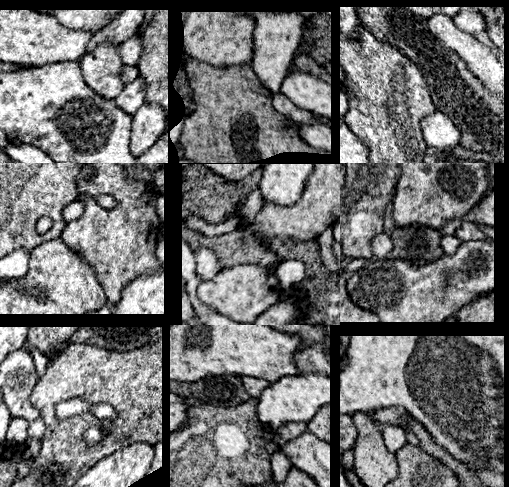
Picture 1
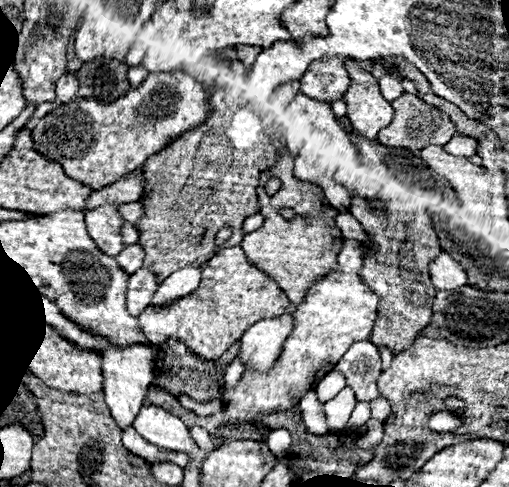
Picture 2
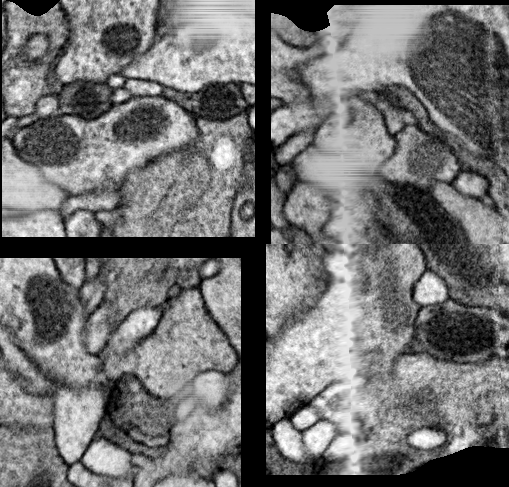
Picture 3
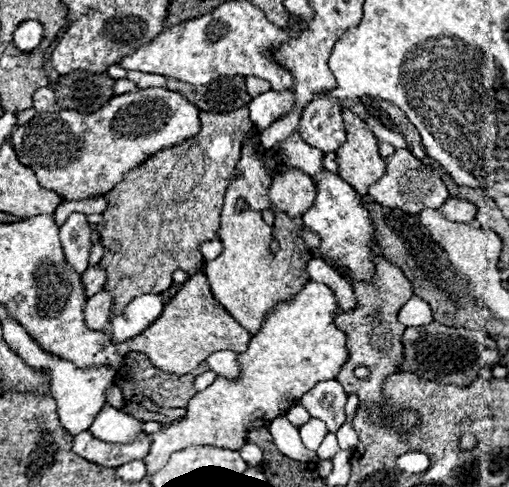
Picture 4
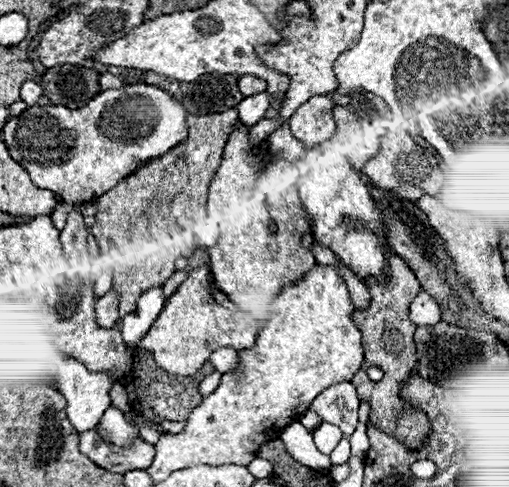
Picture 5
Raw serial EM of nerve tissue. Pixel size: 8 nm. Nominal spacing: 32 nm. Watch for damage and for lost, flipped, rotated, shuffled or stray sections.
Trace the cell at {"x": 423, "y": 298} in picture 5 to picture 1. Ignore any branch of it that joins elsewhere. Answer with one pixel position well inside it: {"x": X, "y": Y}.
{"x": 438, "y": 131}

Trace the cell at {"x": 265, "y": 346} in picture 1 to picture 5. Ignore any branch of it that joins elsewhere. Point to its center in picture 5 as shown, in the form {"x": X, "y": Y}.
{"x": 218, "y": 39}

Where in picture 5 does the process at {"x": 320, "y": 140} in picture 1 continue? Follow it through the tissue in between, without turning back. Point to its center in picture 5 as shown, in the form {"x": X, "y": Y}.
{"x": 139, "y": 482}

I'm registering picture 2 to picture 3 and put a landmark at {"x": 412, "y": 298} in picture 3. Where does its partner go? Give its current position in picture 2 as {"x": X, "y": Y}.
{"x": 430, "y": 280}

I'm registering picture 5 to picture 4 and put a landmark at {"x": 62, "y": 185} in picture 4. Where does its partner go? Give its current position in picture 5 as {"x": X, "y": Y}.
{"x": 57, "y": 183}

